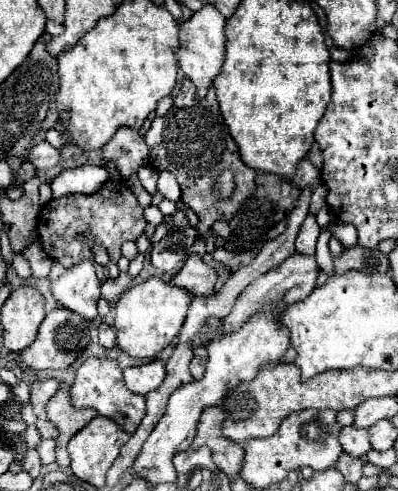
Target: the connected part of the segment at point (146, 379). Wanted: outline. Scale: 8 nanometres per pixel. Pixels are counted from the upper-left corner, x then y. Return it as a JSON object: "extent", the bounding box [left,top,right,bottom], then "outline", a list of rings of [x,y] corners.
{"extent":[123,361,165,395],"outline":[[[151,361],[141,367],[129,367],[123,371],[123,379],[129,391],[137,395],[147,395],[149,391],[157,389],[163,383],[165,377],[165,363],[163,361]]]}

